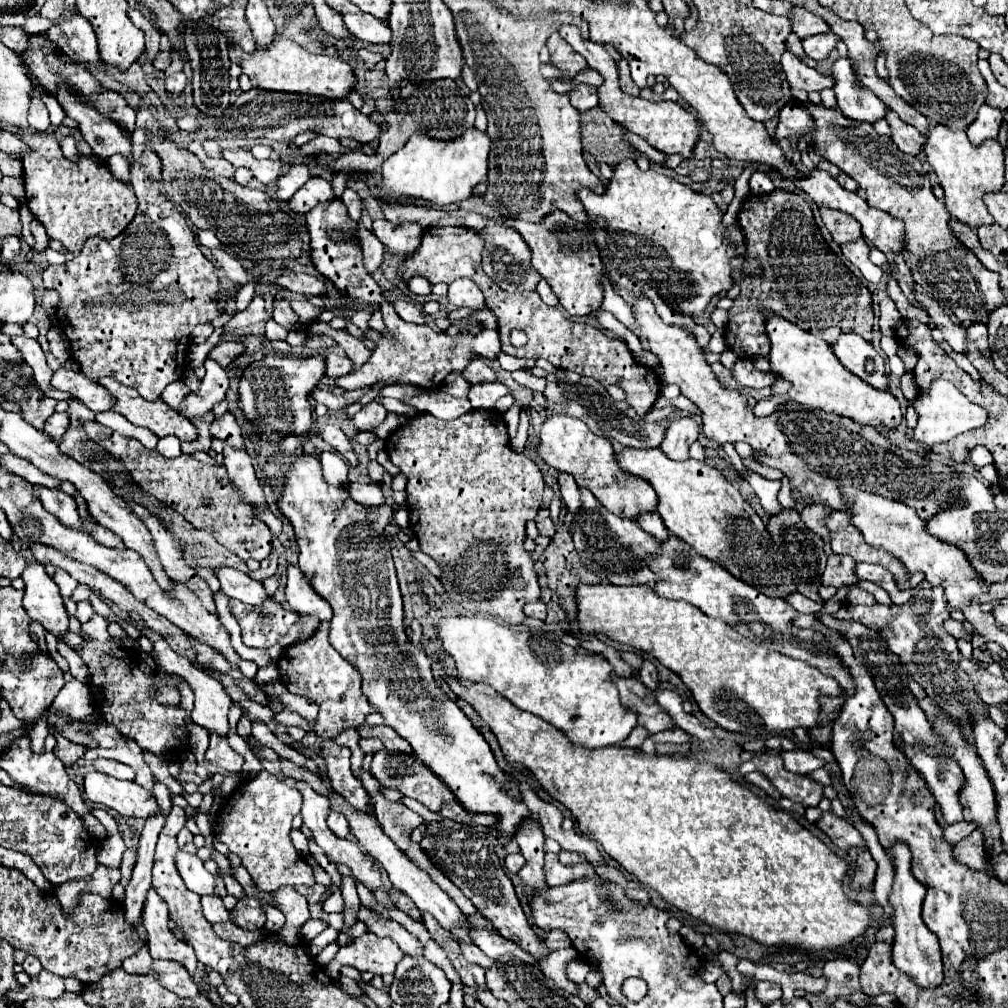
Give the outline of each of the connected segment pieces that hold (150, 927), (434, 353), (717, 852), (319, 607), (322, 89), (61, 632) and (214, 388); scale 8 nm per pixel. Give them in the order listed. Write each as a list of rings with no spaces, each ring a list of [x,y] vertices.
[[[154,889],[148,891],[146,903],[144,903],[144,913],[142,913],[142,923],[148,933],[148,949],[152,959],[172,959],[182,963],[190,975],[194,975],[196,969],[196,955],[194,949],[182,941],[178,941],[172,931],[168,929],[168,909],[166,903],[158,897]]]
[[[386,301],[380,303],[382,319],[386,329],[382,331],[382,341],[374,349],[372,357],[360,367],[354,369],[350,375],[344,375],[338,379],[338,385],[346,391],[352,389],[362,389],[368,385],[376,385],[382,379],[398,377],[402,385],[416,385],[422,389],[436,389],[432,379],[438,379],[438,385],[442,383],[442,375],[450,375],[454,371],[462,373],[468,363],[474,357],[486,357],[486,359],[496,359],[500,355],[500,335],[498,329],[482,329],[478,335],[468,335],[460,333],[456,337],[448,337],[446,333],[436,333],[428,325],[414,325],[406,323],[398,317],[394,307]]]
[[[444,675],[444,681],[450,685],[450,689],[460,697],[464,699],[466,703],[470,703],[474,707],[474,711],[488,723],[490,731],[496,735],[498,743],[500,743],[500,749],[504,753],[504,759],[510,761],[510,763],[522,763],[524,767],[528,767],[538,783],[542,785],[542,789],[554,799],[554,801],[560,801],[562,805],[566,805],[572,815],[576,817],[578,821],[578,827],[582,831],[582,835],[598,841],[602,845],[602,849],[614,859],[618,861],[628,873],[636,875],[640,883],[656,889],[670,905],[678,907],[680,911],[712,925],[712,927],[718,927],[718,929],[724,929],[728,933],[740,933],[740,935],[746,935],[746,937],[752,937],[756,939],[758,943],[762,945],[796,945],[796,947],[802,947],[802,949],[810,949],[810,951],[820,951],[820,949],[836,949],[836,947],[842,947],[850,941],[854,941],[856,937],[864,935],[864,931],[870,927],[872,923],[872,917],[870,917],[870,911],[858,903],[850,903],[848,897],[844,895],[842,891],[842,883],[848,875],[848,865],[844,859],[836,857],[820,839],[816,839],[808,829],[804,829],[802,825],[798,825],[790,813],[786,811],[780,811],[780,809],[774,809],[772,805],[768,805],[764,799],[760,799],[758,795],[754,795],[748,787],[740,785],[738,781],[734,781],[726,771],[722,771],[720,767],[716,767],[714,763],[700,763],[700,761],[694,761],[694,759],[688,759],[688,757],[682,757],[682,759],[674,759],[670,755],[650,755],[650,753],[644,753],[640,749],[632,749],[632,747],[598,747],[598,749],[588,749],[588,747],[580,747],[580,745],[574,745],[568,741],[568,737],[552,727],[550,723],[534,717],[532,713],[528,711],[522,711],[504,697],[500,697],[496,691],[486,683],[472,683],[472,685],[462,685],[460,679],[456,677],[450,677],[450,675]]]
[[[288,565],[288,583],[286,583],[286,601],[294,611],[302,611],[308,615],[316,615],[320,621],[332,619],[332,609],[326,599],[314,593],[310,581],[306,581],[306,573],[298,569],[298,565]]]
[[[282,35],[276,37],[270,49],[256,49],[254,53],[246,53],[238,45],[230,43],[230,55],[232,55],[232,63],[238,63],[242,67],[242,73],[250,77],[252,85],[266,91],[302,93],[324,99],[346,99],[356,83],[356,75],[352,67],[342,59],[306,53],[300,45],[296,45],[292,39]]]
[[[28,565],[22,573],[22,579],[26,583],[26,613],[34,621],[42,623],[42,627],[60,641],[68,633],[68,613],[64,609],[58,585],[46,575],[44,565]]]
[[[206,359],[204,367],[206,367],[206,377],[200,383],[200,391],[186,397],[186,401],[182,401],[182,405],[178,407],[178,411],[184,417],[202,417],[218,401],[222,401],[228,391],[230,383],[228,373],[214,359]]]

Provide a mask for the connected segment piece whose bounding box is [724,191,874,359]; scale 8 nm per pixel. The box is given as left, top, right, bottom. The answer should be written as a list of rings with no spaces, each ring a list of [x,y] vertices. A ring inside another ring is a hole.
[[[774,191],[764,197],[748,197],[738,215],[738,225],[746,235],[748,251],[744,259],[760,259],[764,275],[744,275],[742,257],[732,259],[734,281],[740,285],[742,293],[734,299],[734,307],[728,311],[730,317],[724,329],[728,349],[740,359],[752,359],[754,355],[766,357],[770,353],[770,341],[766,341],[764,327],[766,317],[758,313],[760,307],[796,323],[804,331],[822,335],[830,345],[842,333],[858,333],[866,341],[872,341],[874,309],[870,291],[828,247],[814,223],[810,205],[802,195]]]

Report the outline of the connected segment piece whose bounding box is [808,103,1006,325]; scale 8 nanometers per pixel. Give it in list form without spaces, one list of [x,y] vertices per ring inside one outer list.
[[[808,103],[808,111],[814,117],[814,143],[812,147],[816,149],[816,153],[820,157],[824,157],[826,161],[838,165],[846,175],[850,175],[866,193],[866,201],[870,207],[878,207],[886,213],[890,213],[892,217],[898,217],[904,221],[906,225],[906,249],[904,249],[904,257],[912,269],[914,281],[920,287],[922,293],[930,295],[934,301],[942,303],[946,309],[950,309],[958,321],[972,325],[972,323],[986,323],[988,321],[988,313],[992,313],[996,307],[1006,305],[1006,297],[1002,293],[1002,289],[998,287],[998,273],[992,273],[988,269],[984,269],[984,265],[974,257],[974,253],[970,253],[970,249],[966,249],[950,231],[948,227],[948,211],[944,207],[944,203],[938,203],[938,199],[932,193],[930,187],[930,179],[924,173],[922,163],[912,157],[906,155],[896,147],[896,143],[888,137],[880,137],[874,127],[870,123],[860,123],[860,121],[852,121],[848,117],[844,117],[838,109],[826,109],[824,105],[812,105]]]

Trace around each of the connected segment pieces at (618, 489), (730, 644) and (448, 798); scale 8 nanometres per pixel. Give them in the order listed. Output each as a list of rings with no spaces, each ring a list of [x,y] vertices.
[[[552,415],[542,425],[538,455],[558,469],[560,473],[570,473],[578,487],[586,487],[594,493],[594,497],[614,515],[622,519],[636,521],[638,515],[656,511],[658,495],[652,489],[648,481],[642,477],[636,477],[632,473],[622,471],[622,467],[616,463],[616,453],[612,449],[612,443],[604,437],[594,435],[588,425],[576,417],[570,415]]]
[[[578,585],[576,607],[582,633],[604,633],[616,643],[652,653],[682,679],[702,713],[726,731],[758,737],[762,725],[776,733],[788,733],[796,727],[812,729],[820,715],[818,697],[842,695],[834,677],[744,639],[722,619],[706,617],[686,601],[658,597],[648,585]]]
[[[386,749],[374,753],[372,763],[370,763],[370,773],[382,783],[382,787],[386,789],[398,789],[402,795],[412,797],[416,801],[420,801],[424,807],[428,807],[430,811],[444,811],[448,819],[458,821],[458,823],[466,823],[466,825],[482,825],[482,827],[492,827],[498,819],[492,815],[478,815],[478,813],[468,813],[460,807],[460,803],[454,799],[452,791],[442,785],[442,781],[438,781],[438,777],[426,767],[422,765],[422,761],[418,761],[416,755],[404,755],[404,753],[390,753]]]

